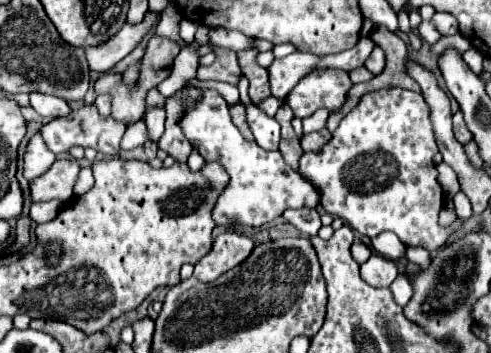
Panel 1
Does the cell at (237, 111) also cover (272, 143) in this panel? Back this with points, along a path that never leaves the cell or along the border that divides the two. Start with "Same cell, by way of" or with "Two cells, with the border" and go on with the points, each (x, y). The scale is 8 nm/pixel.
Two cells, with the border (237, 102), (245, 108), (247, 123), (253, 134), (253, 141)

